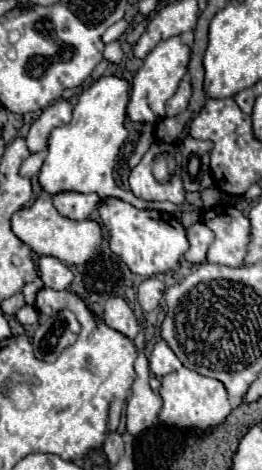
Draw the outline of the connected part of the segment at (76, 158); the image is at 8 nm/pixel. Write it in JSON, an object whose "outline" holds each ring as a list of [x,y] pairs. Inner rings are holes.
{"outline":[[[104,76],[84,90],[74,106],[74,116],[66,126],[60,126],[48,136],[48,156],[40,168],[38,182],[50,196],[60,192],[96,192],[100,198],[120,198],[140,210],[154,209],[174,214],[178,207],[171,202],[148,202],[136,198],[129,190],[122,190],[114,182],[114,166],[120,146],[124,144],[128,130],[124,128],[128,82],[116,76]]]}

